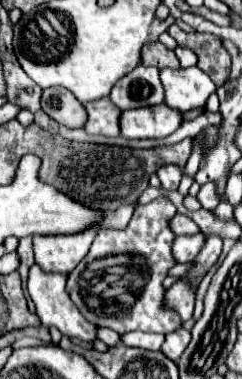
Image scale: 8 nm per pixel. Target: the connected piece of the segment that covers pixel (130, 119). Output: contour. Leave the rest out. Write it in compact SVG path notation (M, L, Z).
M166 104L128 110L120 116L122 138L166 138L182 124L182 114Z

